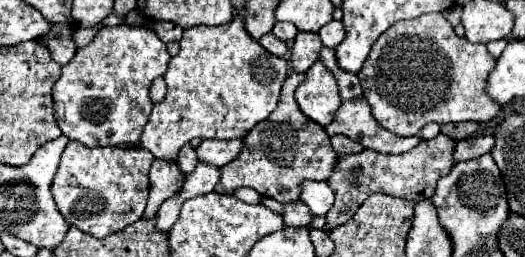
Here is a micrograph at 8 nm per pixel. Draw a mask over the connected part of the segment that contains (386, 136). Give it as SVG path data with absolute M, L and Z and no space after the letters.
M366 98L360 100L350 100L350 102L342 102L342 106L338 108L332 124L326 128L326 132L332 134L344 134L356 142L360 142L364 148L376 150L376 152L388 152L388 154L402 154L412 150L418 142L420 136L396 136L388 130L384 130L382 126L378 126L378 122L374 120L370 106L366 102Z

